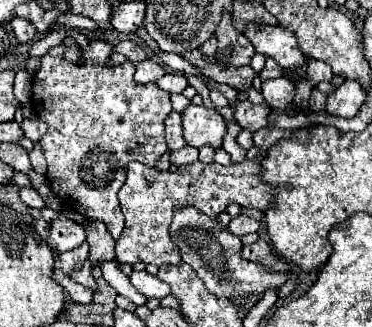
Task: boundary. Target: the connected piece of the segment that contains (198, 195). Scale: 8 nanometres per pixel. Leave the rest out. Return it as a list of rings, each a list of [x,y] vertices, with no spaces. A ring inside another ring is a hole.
[[[243,160],[241,164],[229,164],[229,166],[195,162],[195,164],[179,166],[175,172],[159,172],[159,170],[153,170],[149,166],[139,164],[139,162],[131,162],[127,166],[127,180],[125,180],[123,188],[119,190],[119,202],[121,202],[121,210],[125,216],[125,228],[117,240],[117,248],[115,248],[117,260],[127,262],[127,264],[145,262],[145,264],[155,264],[155,266],[179,264],[181,262],[179,248],[169,238],[169,226],[171,226],[171,218],[173,218],[175,208],[191,204],[191,206],[197,206],[199,210],[203,210],[207,216],[217,216],[217,214],[227,210],[229,202],[237,202],[239,206],[253,206],[257,210],[265,210],[271,202],[271,196],[273,196],[273,188],[269,184],[261,182],[261,164],[257,164],[257,160]]]

